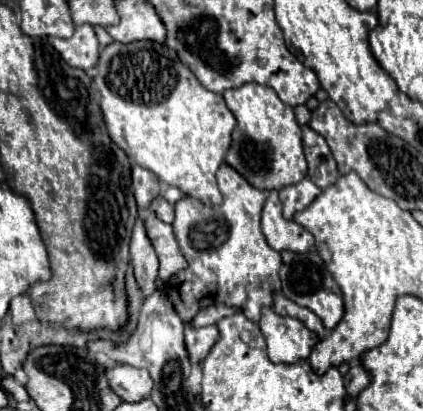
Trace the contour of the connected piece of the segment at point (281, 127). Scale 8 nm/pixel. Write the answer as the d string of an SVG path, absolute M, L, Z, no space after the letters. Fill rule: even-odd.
M246 83L238 89L224 91L228 109L234 113L238 125L232 133L232 145L226 163L242 173L250 185L258 189L282 189L306 177L306 159L302 145L302 131L296 123L294 109L280 101L276 91L266 85Z

